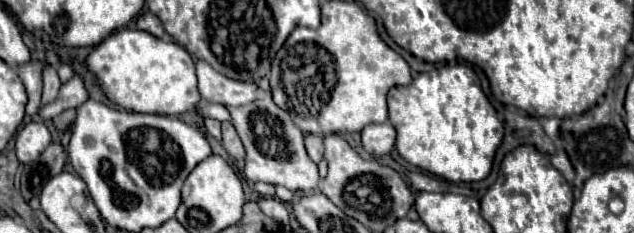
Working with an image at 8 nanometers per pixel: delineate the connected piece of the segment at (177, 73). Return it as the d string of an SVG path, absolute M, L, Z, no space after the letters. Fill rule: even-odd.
M120 29L108 35L88 57L86 69L96 77L102 93L118 107L136 113L158 113L158 115L182 115L196 111L200 93L196 87L196 67L192 55L178 43L166 43L140 29Z

